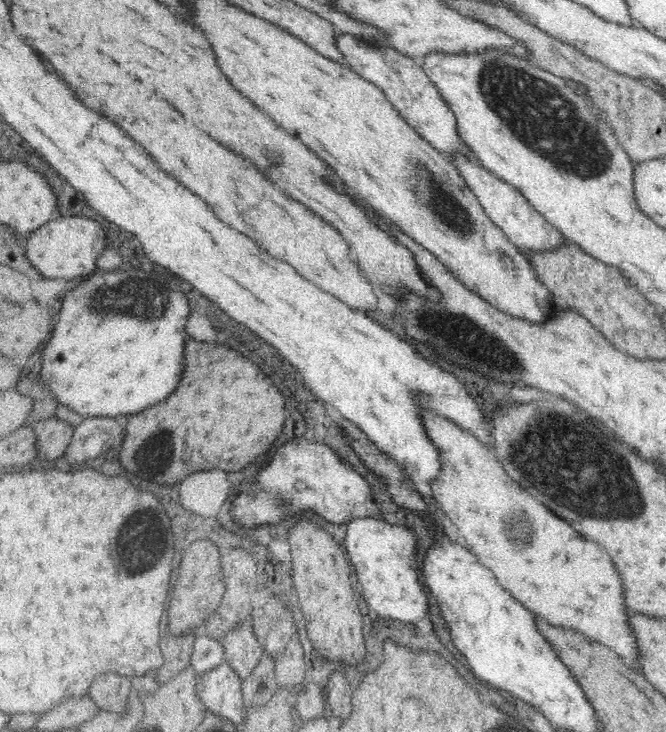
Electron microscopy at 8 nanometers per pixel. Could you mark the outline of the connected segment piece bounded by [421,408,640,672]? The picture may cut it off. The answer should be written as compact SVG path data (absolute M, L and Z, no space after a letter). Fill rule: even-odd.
M422 408L421 425L437 450L442 465L440 474L431 482L433 496L454 522L479 562L488 567L498 582L534 615L544 617L554 626L573 628L614 649L631 669L639 672L637 642L627 624L629 610L624 600L622 579L610 555L604 552L604 556L598 556L600 552L594 542L584 542L584 538L574 528L570 528L564 520L554 516L546 506L538 504L526 490L522 490L502 470L492 450L468 430L428 408Z

